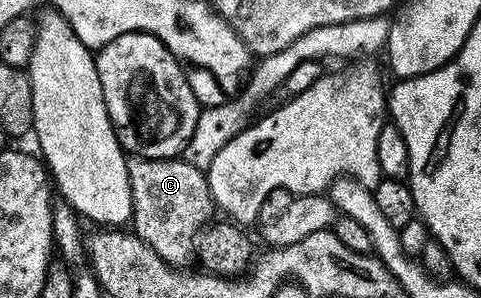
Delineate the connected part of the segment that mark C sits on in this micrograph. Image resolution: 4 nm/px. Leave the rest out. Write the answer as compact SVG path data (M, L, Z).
M185 158L172 160L131 159L128 163L130 189L132 190L132 232L141 238L171 266L186 266L195 259L194 239L207 227L210 215L215 215L214 199L210 197L206 173L201 168L192 166Z

